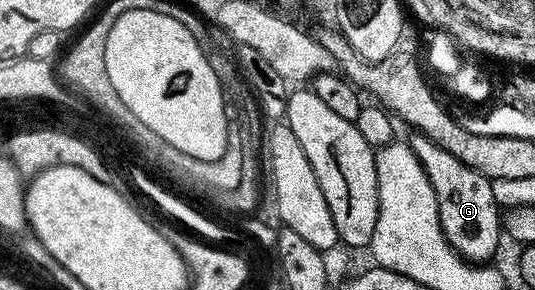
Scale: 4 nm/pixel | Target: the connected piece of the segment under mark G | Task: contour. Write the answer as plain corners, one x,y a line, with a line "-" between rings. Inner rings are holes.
411,135
408,143
416,154
420,166
424,166
424,174
428,174
428,182
432,182
432,190
436,194
436,206
440,214
440,226
448,238
454,251
467,262
486,262
498,248
498,239
504,236
504,220
500,215
500,206
496,198
492,198
492,186
488,177
472,170
456,158
456,154
448,154
444,146
436,146
427,136

